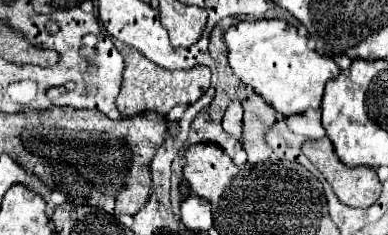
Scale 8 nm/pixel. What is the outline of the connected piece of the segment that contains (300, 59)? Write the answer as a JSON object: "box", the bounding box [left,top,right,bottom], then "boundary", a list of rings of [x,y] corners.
{"box":[224,19,340,115],"boundary":[[[280,19],[242,21],[226,31],[224,41],[228,45],[232,71],[244,85],[250,85],[260,97],[266,99],[266,103],[270,103],[282,115],[318,109],[322,103],[326,81],[340,73],[332,57],[318,55],[314,49],[308,47],[308,39],[302,37],[294,25]]]}

